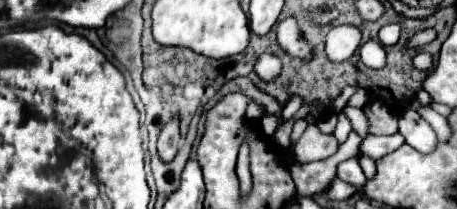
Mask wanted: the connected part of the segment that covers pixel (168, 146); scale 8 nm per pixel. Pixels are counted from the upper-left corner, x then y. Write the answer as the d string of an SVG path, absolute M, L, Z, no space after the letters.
M173 118L161 128L161 134L157 140L157 152L161 162L171 162L175 158L177 142L179 142L179 120Z

